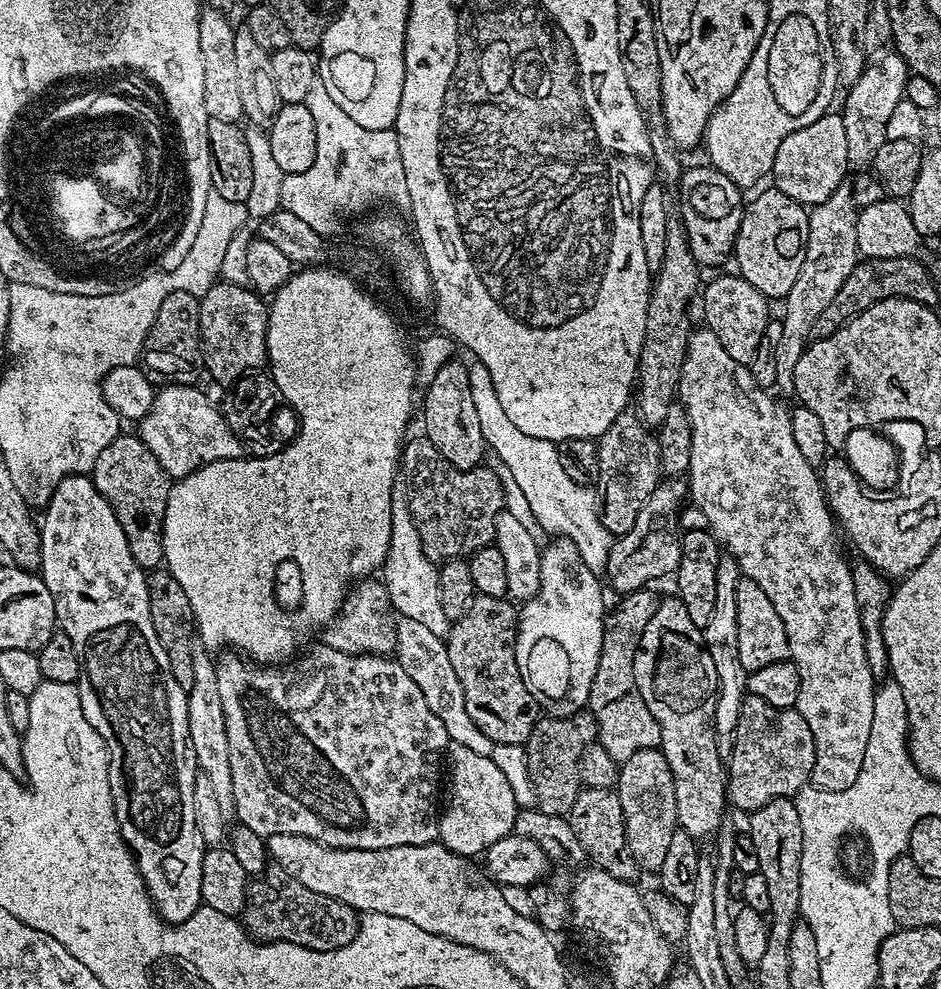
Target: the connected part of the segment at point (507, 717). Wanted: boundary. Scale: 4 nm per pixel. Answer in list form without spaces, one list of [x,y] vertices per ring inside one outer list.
[[[477,595],[460,617],[451,621],[446,632],[446,643],[450,654],[450,663],[454,666],[454,674],[458,674],[458,682],[462,682],[462,694],[466,698],[466,710],[470,718],[490,738],[493,744],[527,745],[530,734],[536,729],[537,720],[541,719],[542,708],[530,694],[526,682],[520,673],[516,661],[516,634],[518,631],[518,612],[511,599],[502,596]]]

